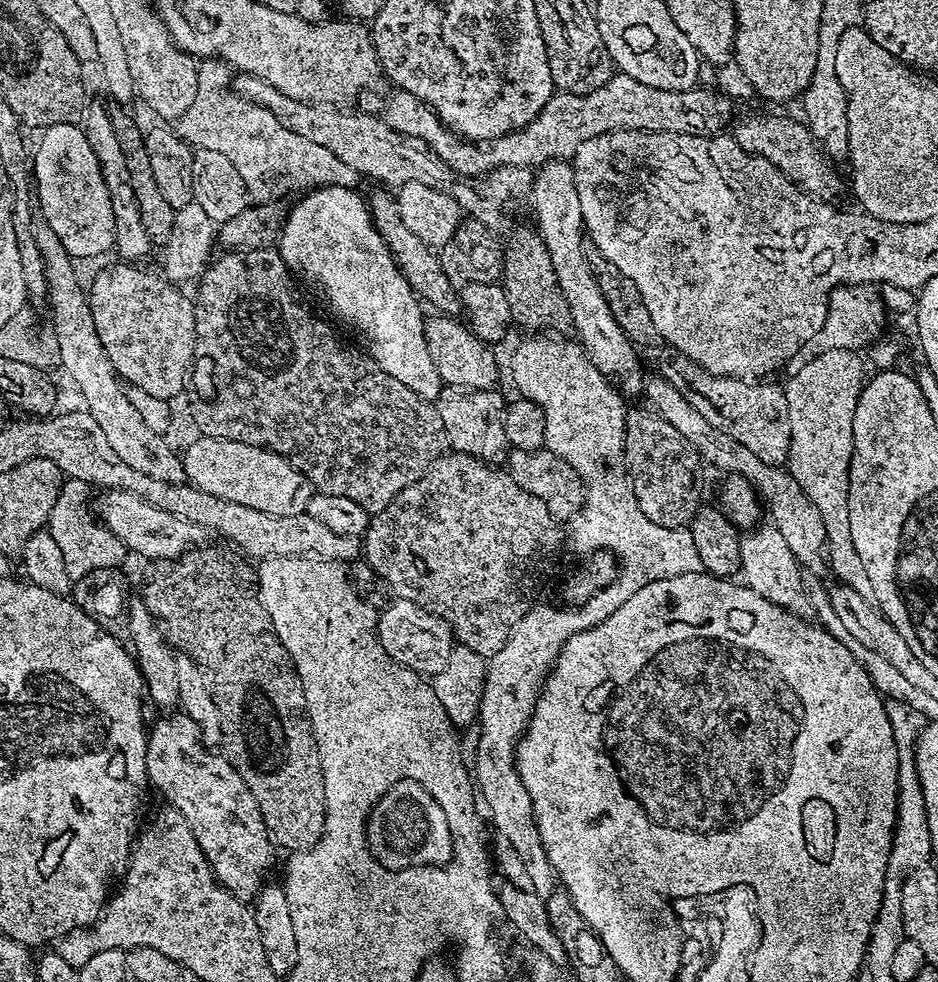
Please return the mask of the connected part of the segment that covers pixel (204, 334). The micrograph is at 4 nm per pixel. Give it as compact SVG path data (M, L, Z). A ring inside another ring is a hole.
M275 247L259 248L249 252L239 250L227 251L224 256L219 256L209 263L204 270L204 275L198 281L196 296L194 295L194 307L196 310L196 345L192 355L192 370L190 373L190 392L192 388L192 420L196 423L197 433L200 436L209 436L219 440L230 442L246 442L250 446L268 448L271 452L277 452L282 458L290 462L300 471L304 479L312 485L316 492L322 494L338 494L342 498L350 498L358 502L369 514L375 514L386 510L392 499L406 486L418 482L429 472L440 459L446 448L446 437L440 409L431 400L423 400L414 390L402 386L396 378L386 374L372 361L371 356L363 351L355 352L347 348L336 337L336 332L324 320L319 320L310 309L304 305L300 292L296 289L297 281L293 273L289 272Z

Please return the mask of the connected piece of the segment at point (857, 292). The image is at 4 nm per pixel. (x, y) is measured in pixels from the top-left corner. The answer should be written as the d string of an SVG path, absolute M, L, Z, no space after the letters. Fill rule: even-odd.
M840 284L833 287L828 296L826 322L822 322L822 330L810 342L806 342L798 350L795 363L797 365L810 362L818 354L826 350L846 350L856 352L860 348L867 349L873 342L881 339L884 328L886 307L881 293L870 284Z

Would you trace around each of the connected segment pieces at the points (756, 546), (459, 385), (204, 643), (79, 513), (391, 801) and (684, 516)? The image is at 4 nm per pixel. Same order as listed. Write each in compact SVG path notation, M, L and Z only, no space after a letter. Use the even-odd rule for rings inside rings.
M756 526L745 531L740 537L740 572L743 583L750 590L762 594L774 606L785 608L788 612L804 618L813 611L813 601L808 601L808 592L804 589L802 565L796 555L786 546L786 538L774 526Z
M436 314L425 323L424 337L430 358L445 385L453 384L456 390L491 392L500 380L500 368L491 347L473 334L467 323L460 324L448 314Z
M193 547L176 559L157 559L144 584L144 605L164 631L168 647L179 655L188 656L204 669L216 710L220 713L222 755L234 770L238 770L250 794L254 794L254 802L258 802L258 810L262 810L269 837L279 847L281 844L285 853L305 852L315 846L324 833L326 790L300 675L262 606L253 569L251 572L243 564L245 561L227 547L202 547Z
M65 479L46 525L46 531L52 535L54 542L58 542L58 550L62 550L62 558L66 558L66 570L73 582L90 574L90 570L120 568L126 556L122 541L98 519L93 505L92 508L88 505L88 492L90 485L86 482Z
M401 782L392 785L368 815L368 849L383 868L392 872L447 864L452 858L452 835L442 806L434 802L421 784Z
M629 411L624 417L622 459L626 469L626 482L632 487L632 493L642 514L646 514L646 518L650 518L650 522L663 528L680 530L691 525L698 507L698 501L694 497L688 496L692 492L692 483L696 480L696 464L692 461L694 449L689 441L682 438L682 434L678 434L678 430L674 430L674 426L670 426L670 422L666 422L655 411L647 411Z

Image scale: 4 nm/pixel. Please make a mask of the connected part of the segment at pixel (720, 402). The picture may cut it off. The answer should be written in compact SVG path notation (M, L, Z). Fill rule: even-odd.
M728 378L721 383L724 385L720 392L713 394L712 400L700 392L689 391L688 404L709 429L723 434L731 443L750 450L754 458L780 466L787 461L790 450L788 403L781 385L764 383L768 382L745 382Z

